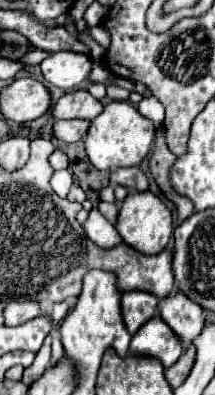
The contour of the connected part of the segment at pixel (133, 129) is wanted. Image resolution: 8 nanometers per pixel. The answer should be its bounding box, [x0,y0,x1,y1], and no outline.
[84,101,154,171]

